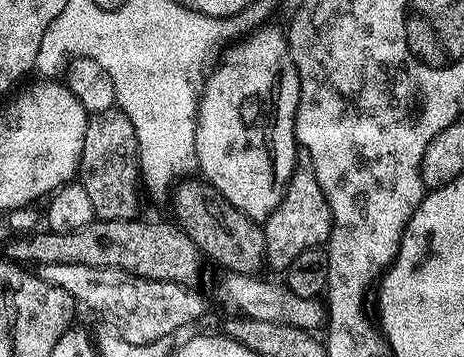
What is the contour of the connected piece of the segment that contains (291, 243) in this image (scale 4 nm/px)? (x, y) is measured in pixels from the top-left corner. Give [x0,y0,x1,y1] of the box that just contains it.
[263,149,331,271]

